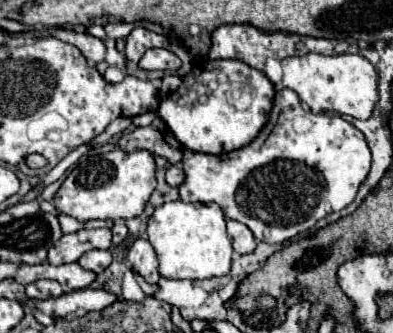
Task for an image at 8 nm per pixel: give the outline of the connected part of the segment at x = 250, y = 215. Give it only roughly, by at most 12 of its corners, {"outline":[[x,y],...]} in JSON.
{"outline":[[276,93],[250,145],[182,161],[180,199],[284,243],[348,207],[362,131]]}

